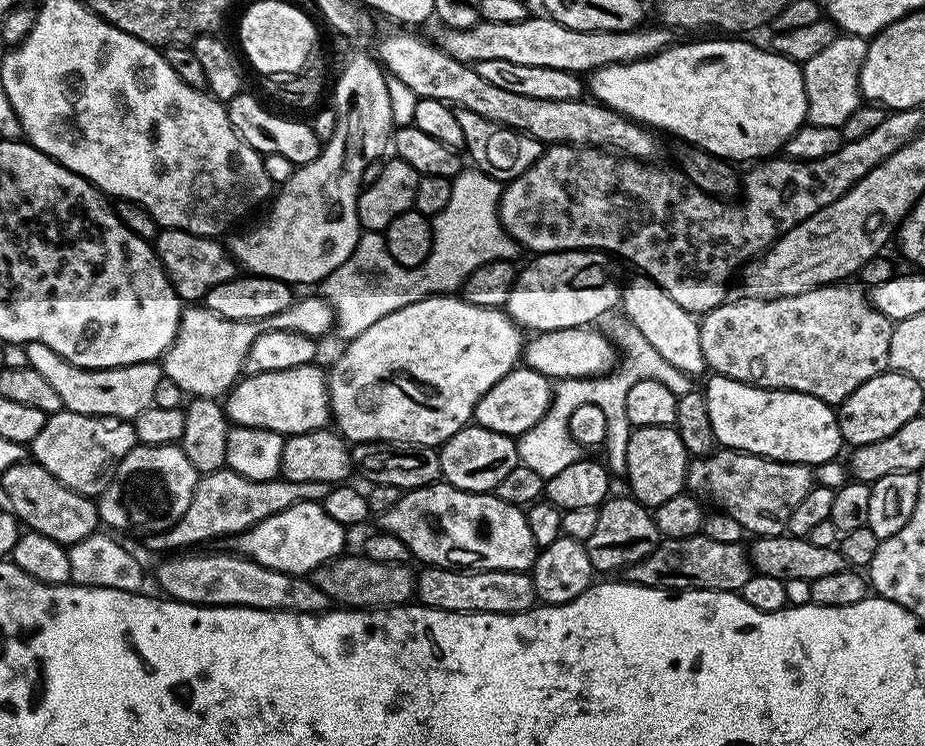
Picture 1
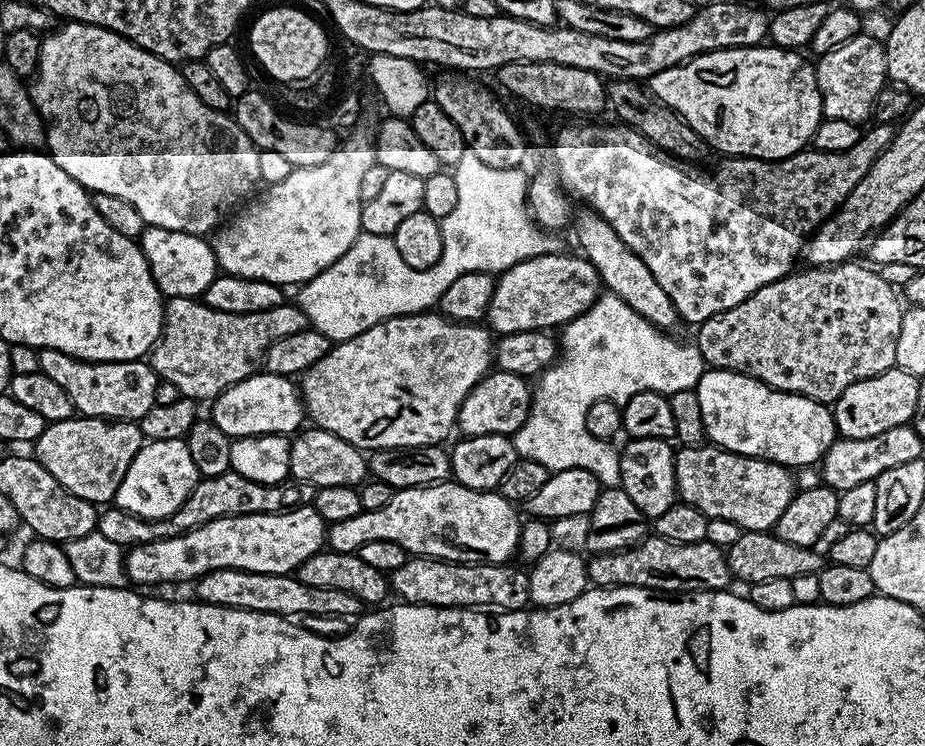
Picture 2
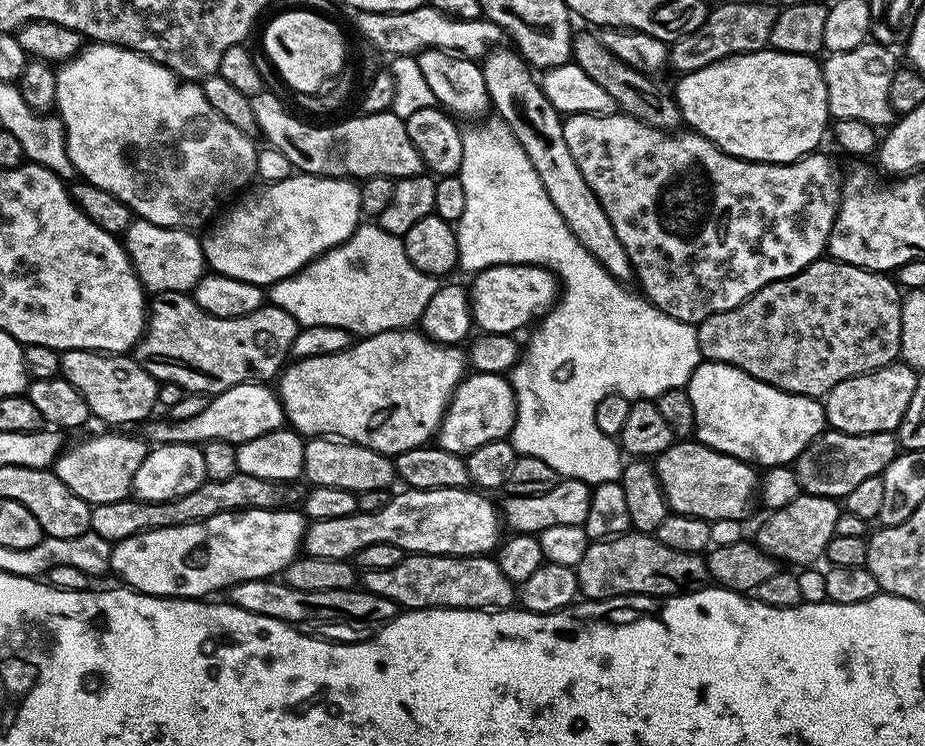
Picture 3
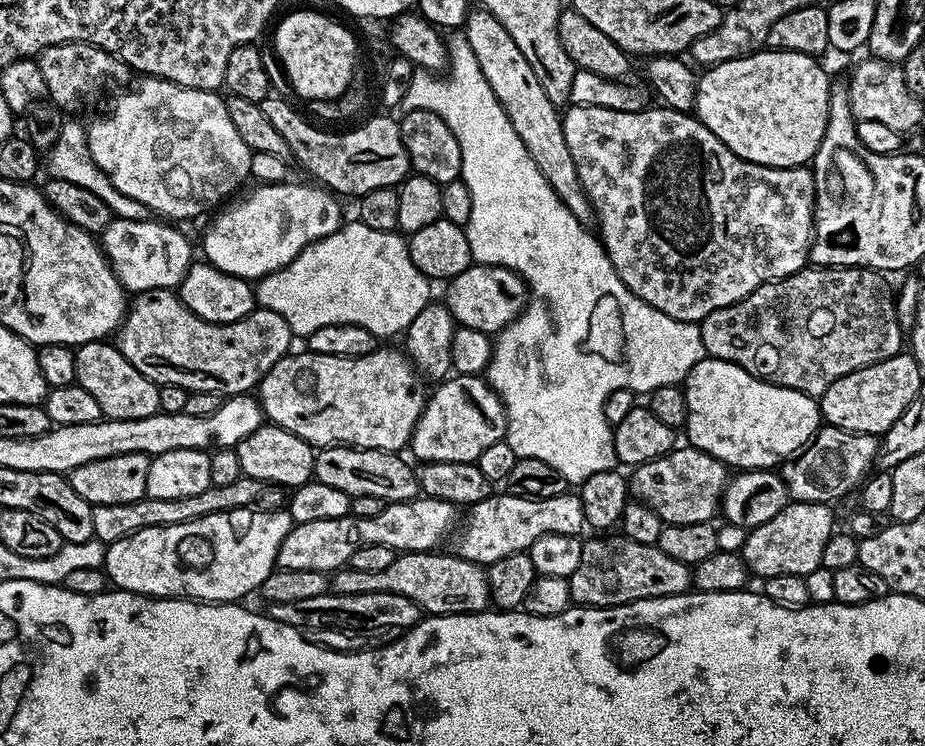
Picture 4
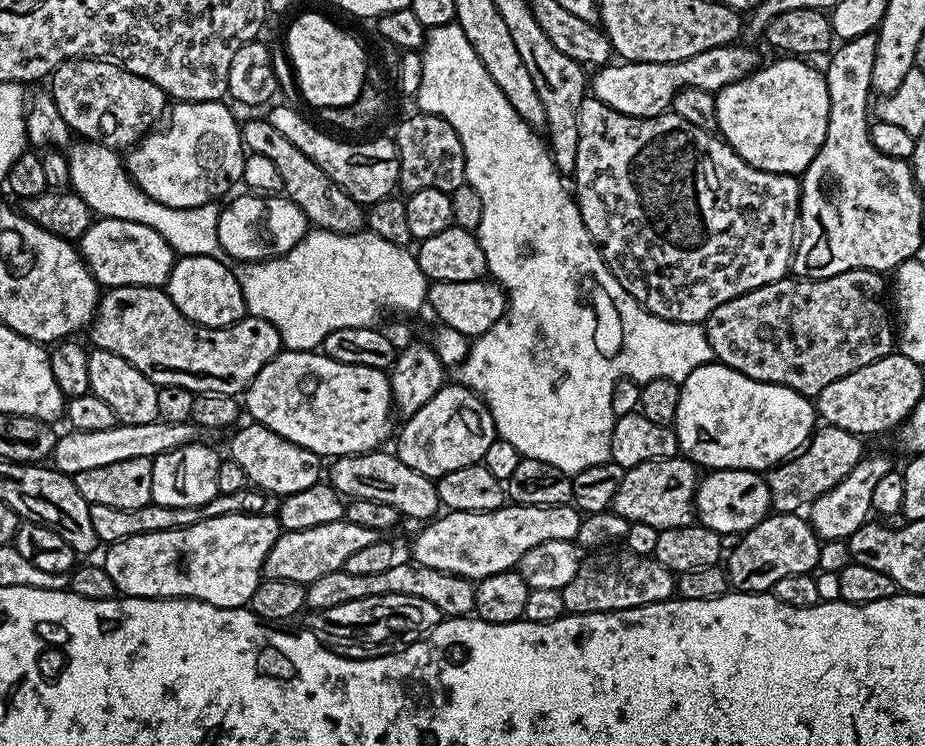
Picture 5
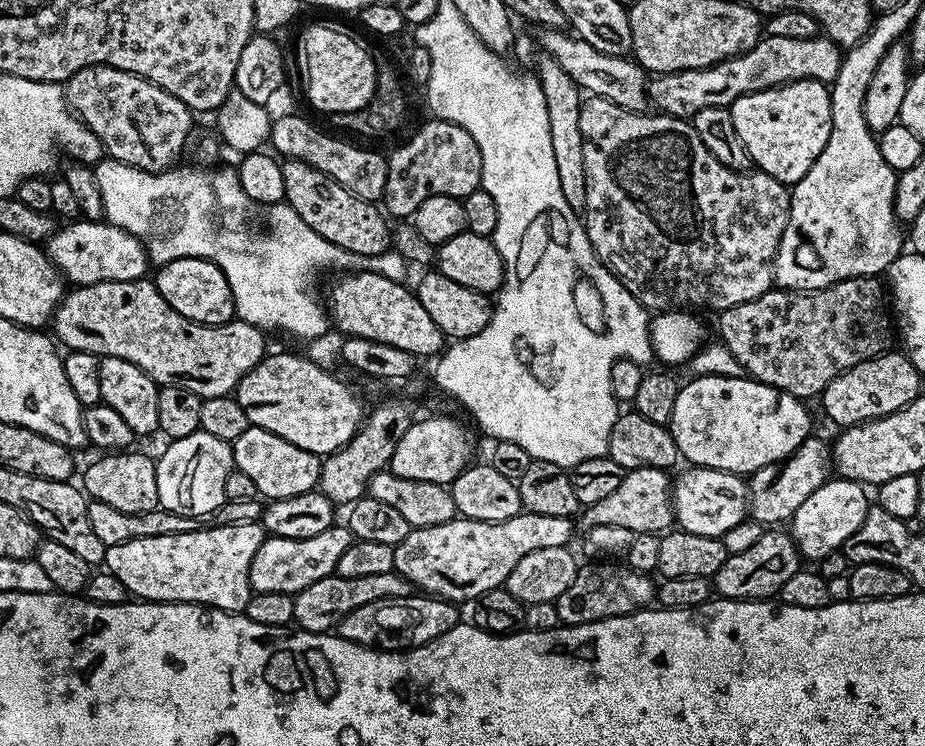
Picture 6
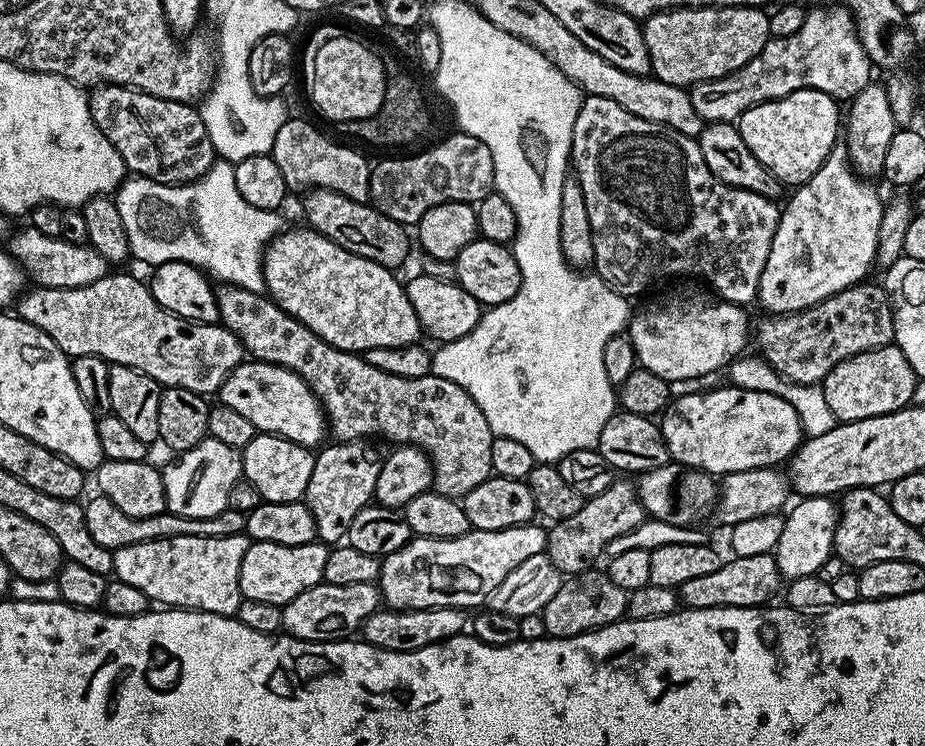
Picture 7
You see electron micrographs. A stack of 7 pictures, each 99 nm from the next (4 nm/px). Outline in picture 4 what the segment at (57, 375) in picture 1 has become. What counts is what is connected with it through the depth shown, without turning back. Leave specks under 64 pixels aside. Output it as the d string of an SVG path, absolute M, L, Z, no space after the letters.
M95 340L79 345L75 349L74 370L76 383L87 390L100 407L101 417L110 420L133 420L150 418L160 411L160 390L146 374L134 370L127 358L120 353L115 343Z

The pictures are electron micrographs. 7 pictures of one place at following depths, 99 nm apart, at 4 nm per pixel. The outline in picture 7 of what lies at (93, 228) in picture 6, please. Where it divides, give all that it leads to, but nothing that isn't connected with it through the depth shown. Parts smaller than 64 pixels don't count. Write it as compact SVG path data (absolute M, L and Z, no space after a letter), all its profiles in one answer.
M25 226L17 227L6 241L6 250L16 259L16 263L24 269L29 277L36 279L35 283L42 288L77 288L78 286L90 286L90 282L98 282L98 278L109 275L110 265L98 250L92 248L87 243L71 244L66 240L61 240L59 236L42 234L38 229Z

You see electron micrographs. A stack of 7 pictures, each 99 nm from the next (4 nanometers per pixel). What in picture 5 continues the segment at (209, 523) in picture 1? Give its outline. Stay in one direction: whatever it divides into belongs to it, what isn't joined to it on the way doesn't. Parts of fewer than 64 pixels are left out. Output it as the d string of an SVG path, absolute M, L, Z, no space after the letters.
M255 486L237 490L234 494L218 494L210 502L197 508L179 508L178 506L162 506L147 504L138 510L114 510L114 506L98 506L90 504L90 523L94 526L97 541L105 545L116 544L138 534L154 534L162 530L174 530L194 526L198 522L206 522L206 518L222 518L222 514L250 514L251 516L276 516L280 510L281 497Z

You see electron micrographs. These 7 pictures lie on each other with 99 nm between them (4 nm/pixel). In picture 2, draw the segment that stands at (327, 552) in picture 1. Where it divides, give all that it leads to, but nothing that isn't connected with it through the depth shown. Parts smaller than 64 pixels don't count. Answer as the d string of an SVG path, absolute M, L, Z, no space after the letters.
M301 506L299 508L289 508L287 512L271 512L270 514L242 514L241 516L227 516L226 518L218 518L214 522L206 522L202 526L198 526L194 530L190 530L181 536L174 538L162 538L158 542L146 542L139 544L133 548L127 549L124 557L124 565L128 571L128 579L133 585L136 584L172 584L175 580L189 580L195 582L200 577L210 574L214 570L226 570L233 568L234 570L246 570L247 572L257 572L258 574L282 574L287 576L295 573L298 566L302 566L302 562L306 562L306 558L310 558L310 554L318 554L326 544L326 525L322 514L318 514L315 506Z

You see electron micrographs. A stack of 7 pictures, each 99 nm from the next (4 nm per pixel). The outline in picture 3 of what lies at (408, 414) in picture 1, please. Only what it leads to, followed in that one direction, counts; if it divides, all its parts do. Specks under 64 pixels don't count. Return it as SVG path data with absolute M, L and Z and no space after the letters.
M409 326L357 339L338 354L293 359L279 373L278 395L284 407L285 421L301 436L339 438L395 458L400 452L427 445L435 437L454 390L465 375L466 352L463 347L440 344Z

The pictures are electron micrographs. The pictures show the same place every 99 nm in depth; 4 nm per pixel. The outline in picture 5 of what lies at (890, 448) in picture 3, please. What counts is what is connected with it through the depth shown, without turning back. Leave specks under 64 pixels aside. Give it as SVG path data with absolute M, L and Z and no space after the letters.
M821 423L808 437L798 450L794 450L781 460L767 469L768 485L770 486L770 498L776 512L795 512L807 509L826 490L834 490L854 466L865 455L865 441L855 436L850 430L842 430L833 424Z

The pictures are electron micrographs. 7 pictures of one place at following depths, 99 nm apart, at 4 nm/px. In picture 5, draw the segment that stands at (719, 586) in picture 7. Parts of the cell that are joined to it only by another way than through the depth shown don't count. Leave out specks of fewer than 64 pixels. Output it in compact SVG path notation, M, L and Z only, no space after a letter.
M795 512L770 514L758 526L739 537L726 556L728 583L737 592L768 592L774 582L789 574L809 574L817 567L822 541L803 515Z

